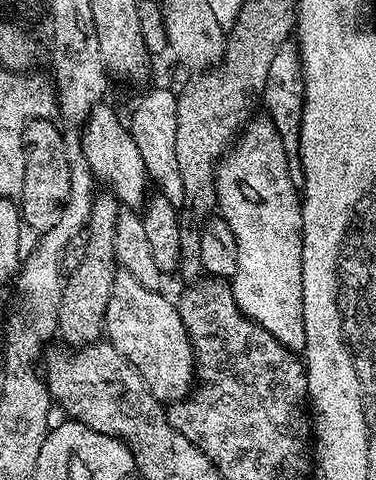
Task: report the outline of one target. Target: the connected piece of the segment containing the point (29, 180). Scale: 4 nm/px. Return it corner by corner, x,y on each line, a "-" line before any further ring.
37,117
24,128
24,150
26,151
26,182
18,200
20,213
25,224
33,227
36,233
50,229
59,219
62,209
70,194
70,165
64,147
64,136
61,128
48,117

